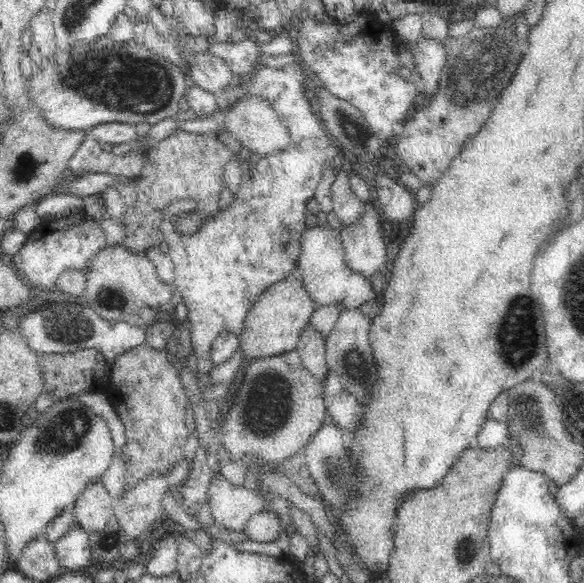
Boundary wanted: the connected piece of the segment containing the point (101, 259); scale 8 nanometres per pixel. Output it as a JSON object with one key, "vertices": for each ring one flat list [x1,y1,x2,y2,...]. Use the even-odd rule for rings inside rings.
{"vertices":[[113,245,91,258,83,302,107,322,125,320,139,308,150,306,159,314,169,316,171,298,175,292,158,278,156,267,143,253,133,253,126,247]]}

